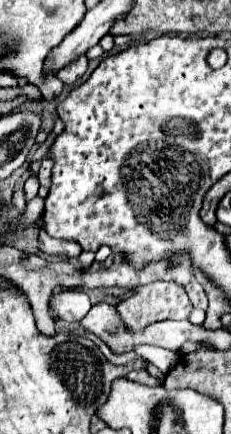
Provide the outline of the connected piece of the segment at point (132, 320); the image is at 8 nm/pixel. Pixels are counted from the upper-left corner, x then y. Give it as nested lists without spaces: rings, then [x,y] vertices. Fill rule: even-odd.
[[[150,282],[132,288],[132,294],[116,304],[118,316],[128,330],[144,330],[162,320],[184,320],[192,312],[192,302],[184,290],[174,282]]]

